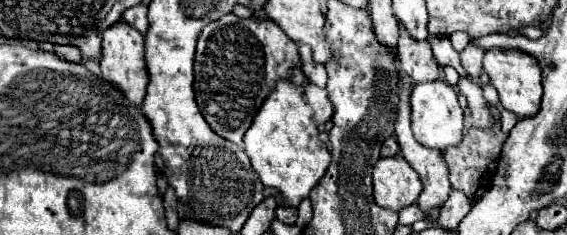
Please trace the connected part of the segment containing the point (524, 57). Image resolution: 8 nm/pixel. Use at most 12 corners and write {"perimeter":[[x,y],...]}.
{"perimeter":[[489,48],[483,70],[519,118],[539,110],[543,68],[523,50]]}

